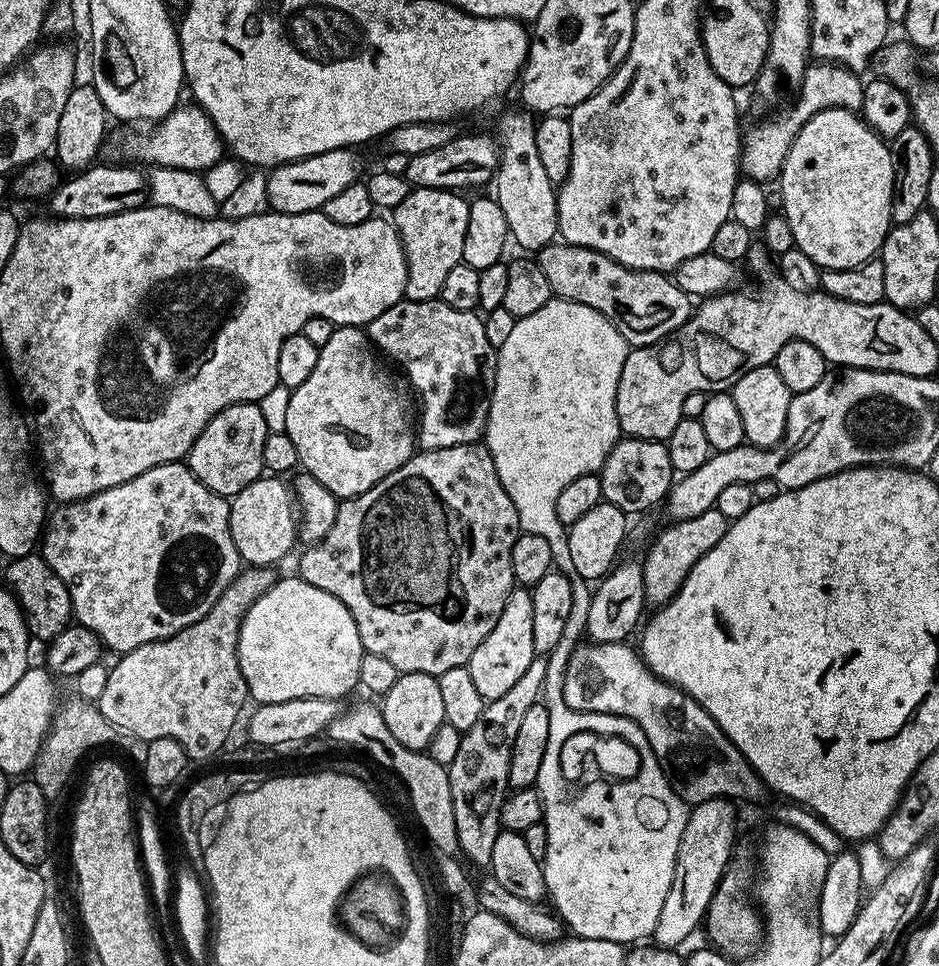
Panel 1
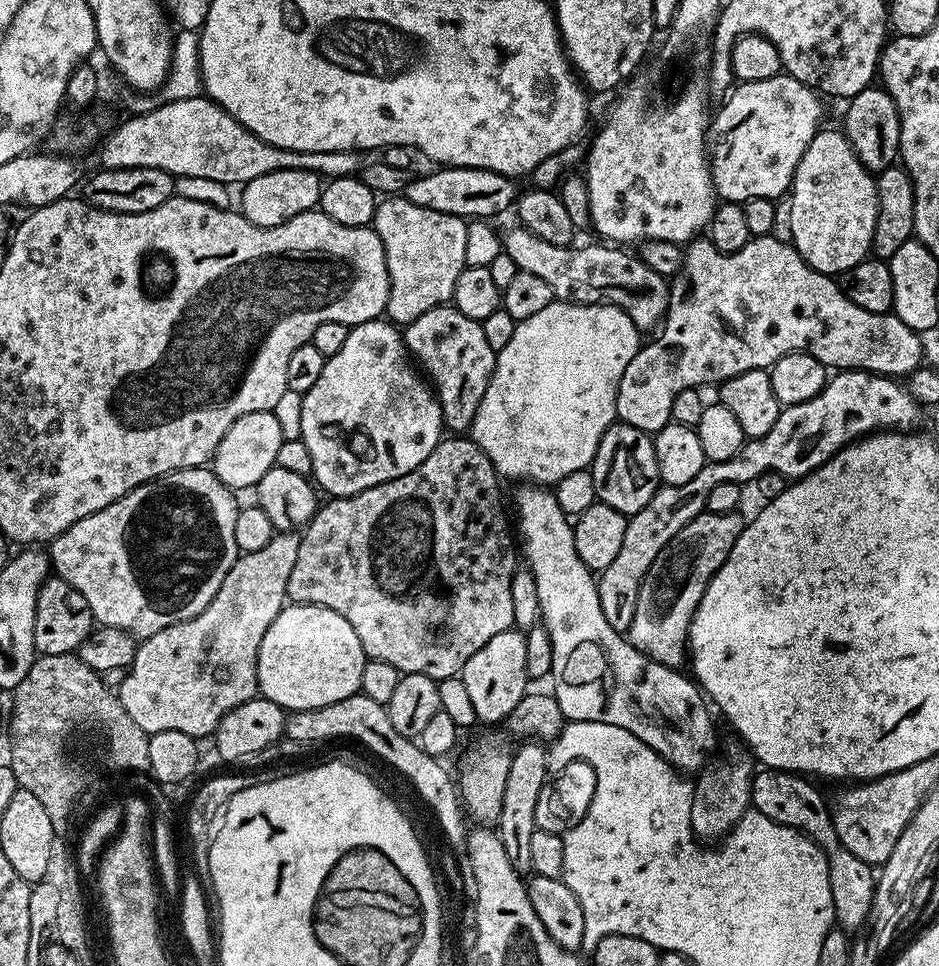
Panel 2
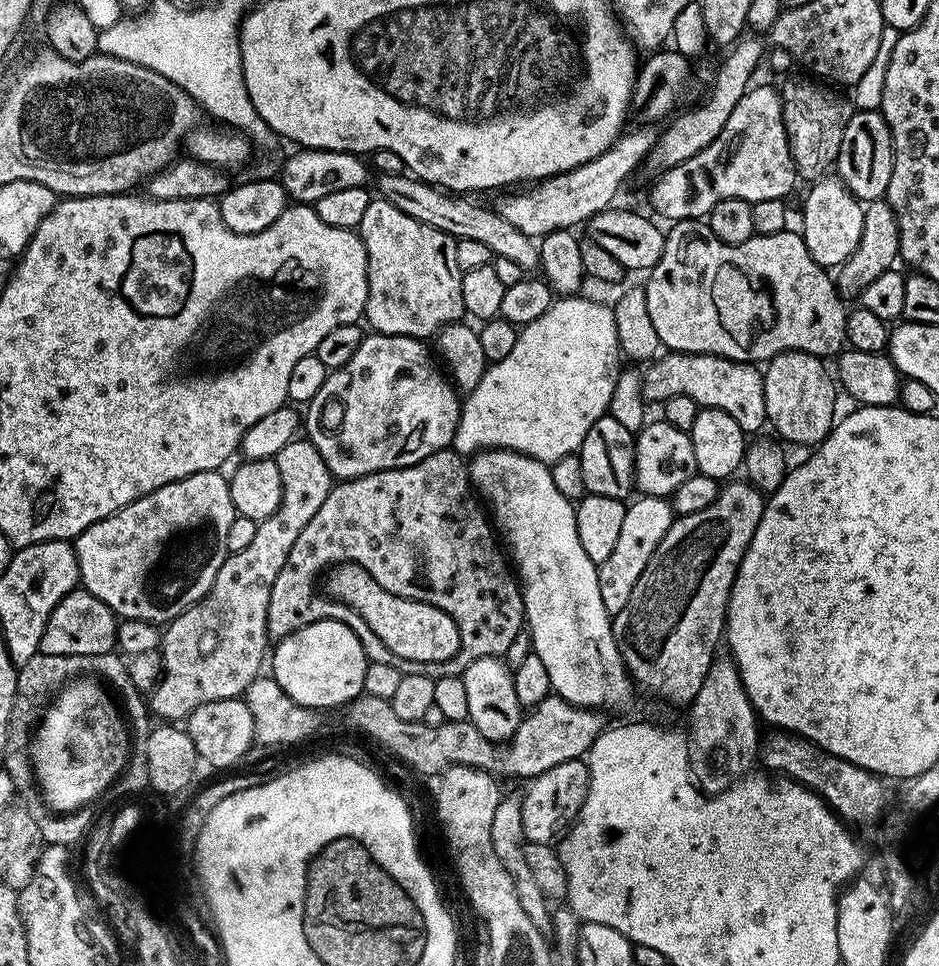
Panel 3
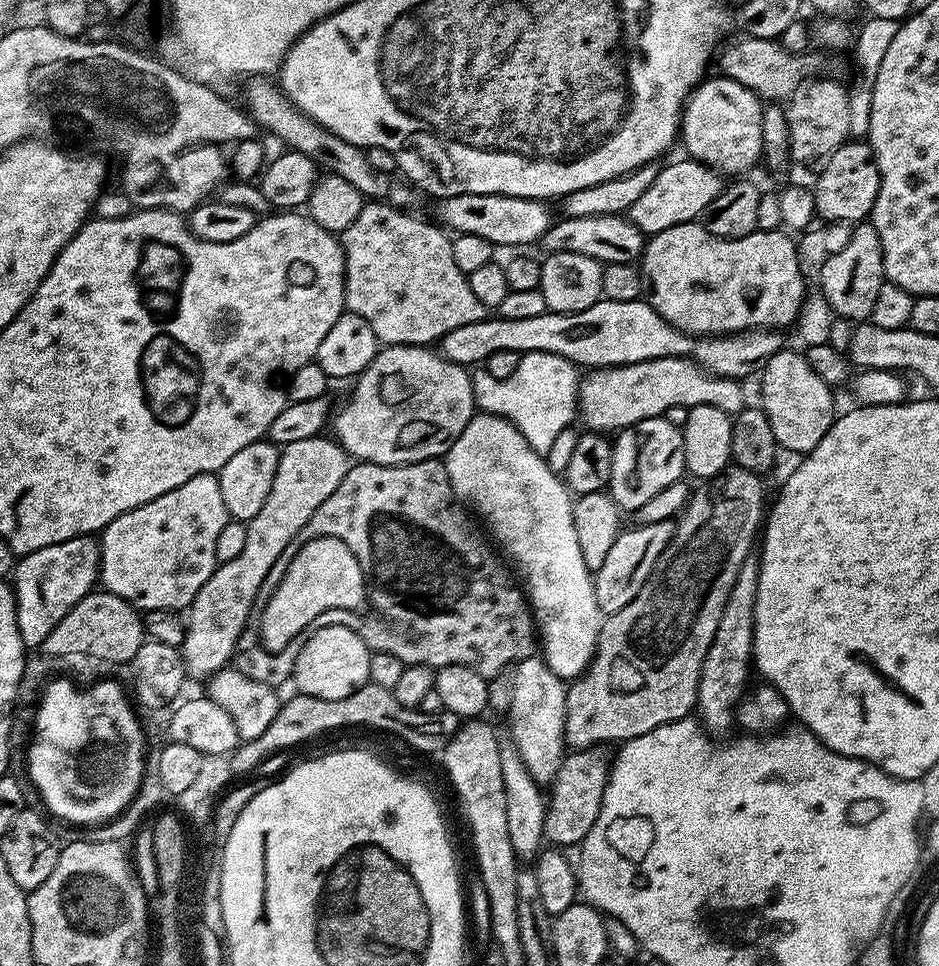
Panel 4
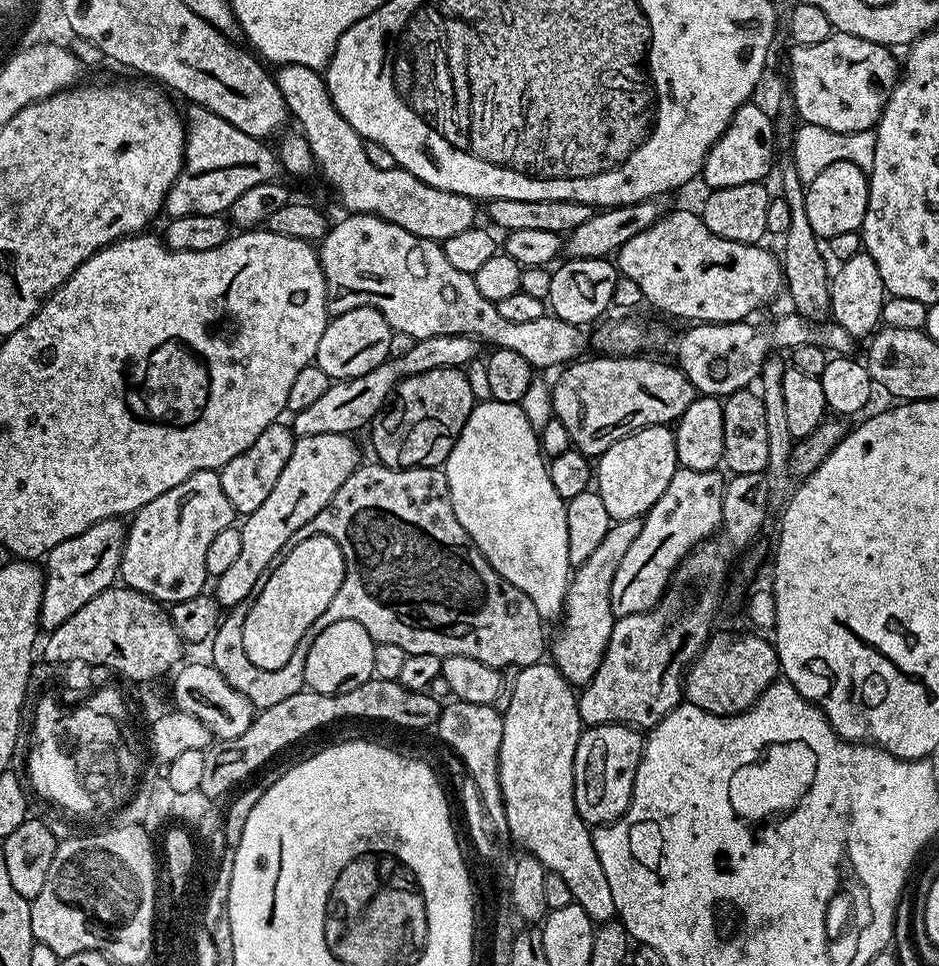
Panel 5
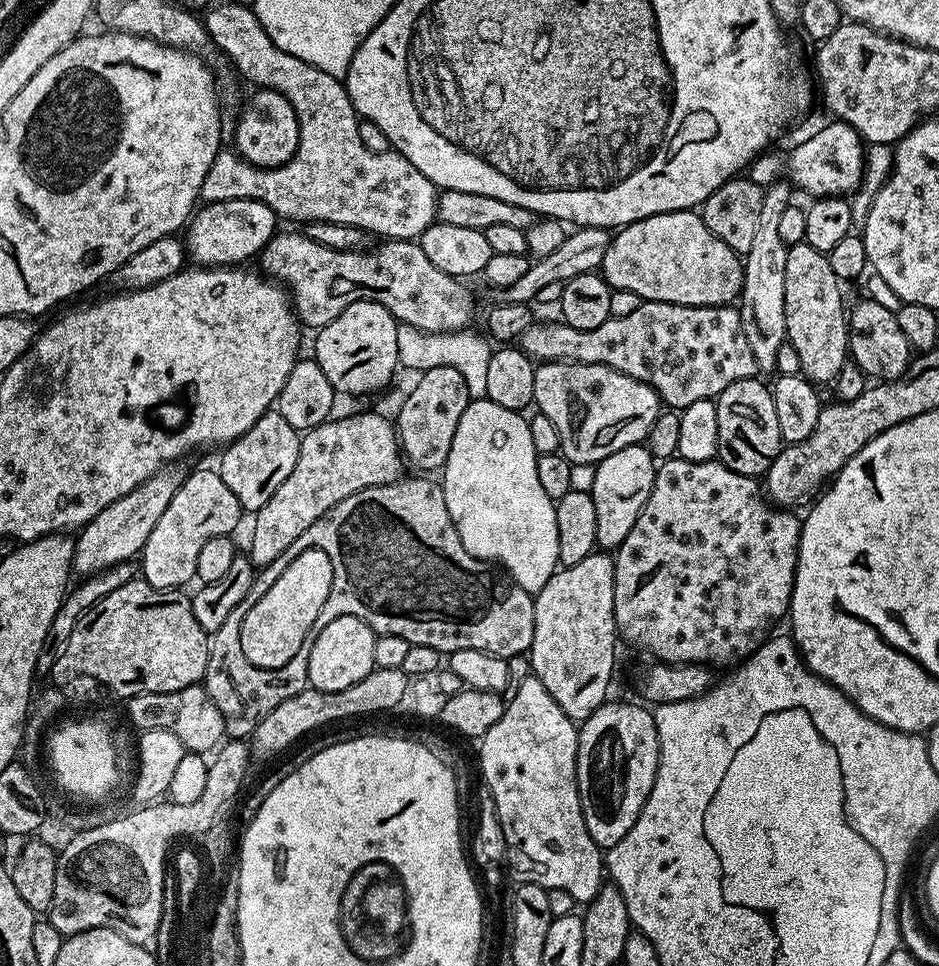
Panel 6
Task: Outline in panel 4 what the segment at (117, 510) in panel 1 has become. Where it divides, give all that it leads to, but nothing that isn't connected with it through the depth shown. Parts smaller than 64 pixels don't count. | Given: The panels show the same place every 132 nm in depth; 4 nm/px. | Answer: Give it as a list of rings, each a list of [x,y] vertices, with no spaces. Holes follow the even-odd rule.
[[[210,472],[190,478],[190,482],[182,482],[182,486],[114,518],[114,522],[107,524],[98,536],[99,583],[103,591],[113,592],[133,608],[144,612],[187,609],[216,569],[214,545],[218,542],[218,534],[222,534],[222,526],[226,526],[229,519],[226,502],[222,502],[219,479]]]

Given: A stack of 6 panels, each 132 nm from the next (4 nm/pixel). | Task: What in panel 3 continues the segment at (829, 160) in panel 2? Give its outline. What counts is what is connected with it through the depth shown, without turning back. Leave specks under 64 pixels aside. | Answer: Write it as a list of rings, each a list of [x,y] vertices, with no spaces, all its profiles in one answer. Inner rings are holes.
[[[828,174],[811,185],[804,200],[804,228],[802,235],[810,258],[826,270],[839,269],[858,246],[862,238],[864,204],[835,175]]]

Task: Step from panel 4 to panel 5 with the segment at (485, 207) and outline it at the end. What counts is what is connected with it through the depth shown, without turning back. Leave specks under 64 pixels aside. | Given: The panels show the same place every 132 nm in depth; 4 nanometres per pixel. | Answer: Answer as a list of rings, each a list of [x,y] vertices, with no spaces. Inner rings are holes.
[[[286,64],[277,67],[274,72],[276,85],[282,94],[282,98],[288,103],[288,110],[293,121],[297,120],[299,131],[303,132],[312,151],[312,159],[318,172],[324,175],[324,180],[336,191],[340,204],[348,214],[362,216],[377,216],[386,222],[394,222],[394,226],[402,226],[402,230],[410,230],[410,234],[418,234],[427,240],[442,242],[446,238],[454,238],[454,234],[462,234],[462,230],[470,230],[477,223],[477,201],[470,196],[454,194],[446,190],[438,190],[410,174],[399,166],[390,170],[378,170],[370,158],[364,153],[364,141],[353,130],[350,122],[338,114],[338,110],[332,105],[332,99],[328,93],[328,84],[323,75],[317,69],[301,64]]]

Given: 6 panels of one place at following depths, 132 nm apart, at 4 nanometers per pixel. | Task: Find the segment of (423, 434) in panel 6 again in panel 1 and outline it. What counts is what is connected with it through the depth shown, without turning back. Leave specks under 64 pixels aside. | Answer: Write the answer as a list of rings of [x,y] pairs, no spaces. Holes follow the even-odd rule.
[[[333,327],[330,342],[319,345],[319,349],[318,366],[314,366],[310,378],[306,378],[302,386],[291,389],[284,432],[290,442],[294,442],[294,450],[298,450],[299,467],[303,471],[318,478],[318,482],[338,498],[344,492],[354,497],[382,482],[386,474],[398,470],[398,466],[405,464],[417,451],[418,420],[414,415],[414,396],[395,371],[387,372],[380,365],[381,357],[374,351],[363,327]]]

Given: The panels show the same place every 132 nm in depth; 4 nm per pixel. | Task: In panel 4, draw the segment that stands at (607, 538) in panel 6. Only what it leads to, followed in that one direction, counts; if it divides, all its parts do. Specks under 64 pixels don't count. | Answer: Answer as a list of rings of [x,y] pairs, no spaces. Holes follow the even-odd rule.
[[[663,416],[643,419],[623,429],[613,441],[608,492],[621,510],[632,514],[638,506],[646,506],[654,494],[670,486],[670,482],[678,482],[685,472],[682,429]]]

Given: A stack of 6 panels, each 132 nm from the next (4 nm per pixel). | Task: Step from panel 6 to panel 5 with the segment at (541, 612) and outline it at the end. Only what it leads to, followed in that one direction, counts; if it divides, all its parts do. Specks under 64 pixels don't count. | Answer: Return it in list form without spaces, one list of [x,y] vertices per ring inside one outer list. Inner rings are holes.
[[[638,516],[615,521],[606,538],[602,538],[600,545],[595,548],[594,554],[590,554],[584,565],[571,573],[562,613],[564,625],[553,640],[551,637],[550,660],[573,686],[583,686],[591,682],[602,662],[614,623],[610,606],[610,586],[626,550],[630,550],[630,542],[634,542],[634,538],[642,534],[643,525],[643,519]]]

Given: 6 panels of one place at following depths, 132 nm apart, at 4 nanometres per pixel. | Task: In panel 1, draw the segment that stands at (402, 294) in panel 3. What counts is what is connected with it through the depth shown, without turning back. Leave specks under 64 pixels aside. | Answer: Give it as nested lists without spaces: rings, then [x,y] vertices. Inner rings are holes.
[[[412,188],[401,203],[390,212],[390,223],[396,227],[397,234],[406,254],[408,277],[406,278],[405,297],[409,300],[434,300],[439,297],[446,277],[454,266],[464,258],[462,246],[466,246],[466,221],[470,219],[469,201],[463,200],[461,193],[447,188]]]

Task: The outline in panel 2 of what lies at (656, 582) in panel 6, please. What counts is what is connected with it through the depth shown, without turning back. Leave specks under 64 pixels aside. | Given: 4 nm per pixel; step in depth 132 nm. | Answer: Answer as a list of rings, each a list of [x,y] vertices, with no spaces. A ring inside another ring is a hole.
[[[840,370],[814,398],[781,407],[771,430],[762,437],[745,439],[734,458],[705,463],[704,468],[698,470],[690,482],[682,482],[682,486],[664,484],[657,488],[654,498],[650,498],[638,514],[628,517],[626,535],[622,538],[622,546],[614,562],[599,573],[600,601],[606,622],[610,622],[610,626],[621,634],[627,633],[634,618],[640,584],[646,578],[654,558],[658,558],[660,551],[667,546],[670,538],[674,538],[674,534],[678,534],[678,530],[682,530],[682,526],[707,509],[708,495],[714,486],[718,486],[718,482],[747,486],[764,472],[776,472],[785,478],[805,476],[862,436],[881,430],[919,429],[920,411],[920,401],[912,397],[903,383],[883,374]]]

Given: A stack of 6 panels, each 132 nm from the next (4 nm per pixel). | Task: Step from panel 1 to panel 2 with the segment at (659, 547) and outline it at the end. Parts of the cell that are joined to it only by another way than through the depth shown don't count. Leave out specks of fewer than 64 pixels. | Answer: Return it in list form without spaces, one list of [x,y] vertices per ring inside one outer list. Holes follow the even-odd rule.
[[[739,511],[709,512],[694,517],[654,558],[646,578],[638,590],[638,602],[634,606],[634,618],[628,627],[626,638],[640,652],[667,668],[683,669],[688,651],[688,631],[694,610],[710,578],[726,562],[738,534],[746,523]]]

